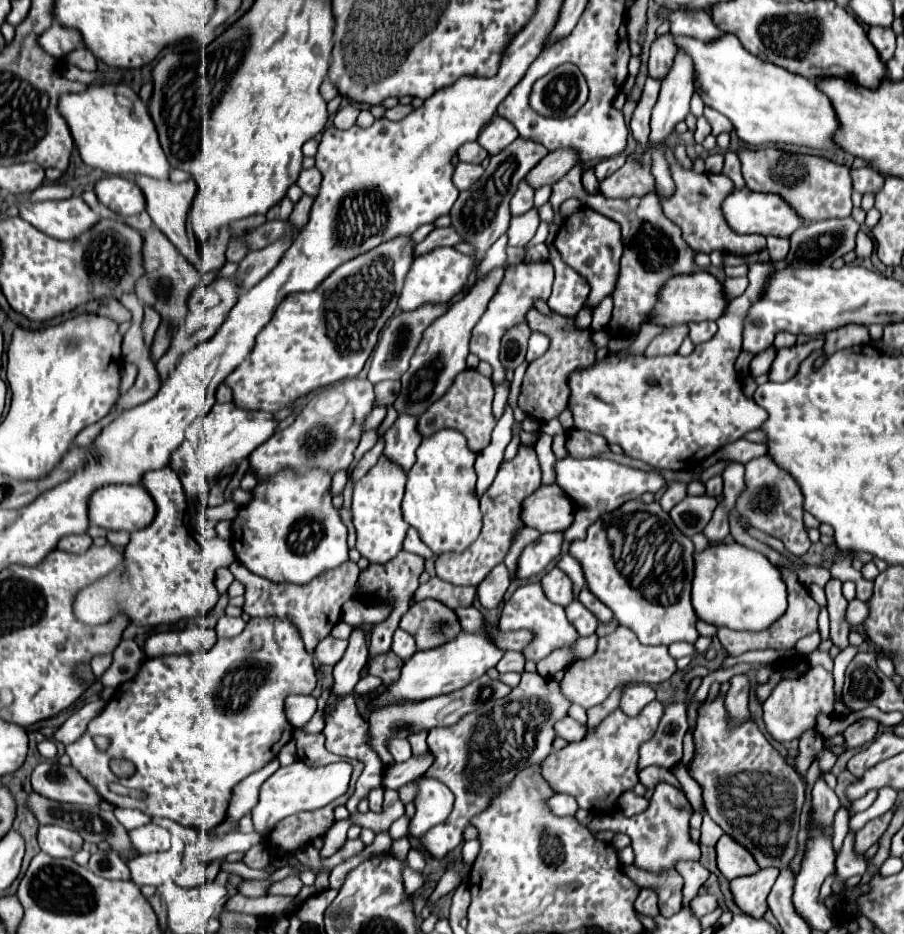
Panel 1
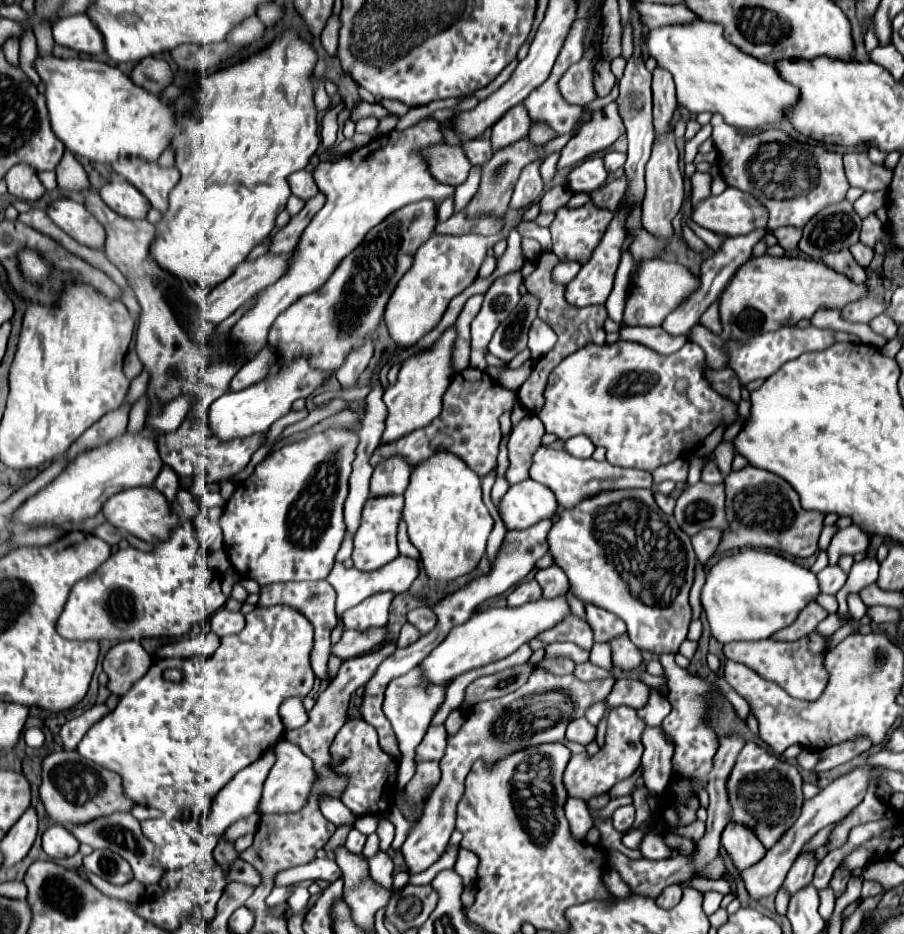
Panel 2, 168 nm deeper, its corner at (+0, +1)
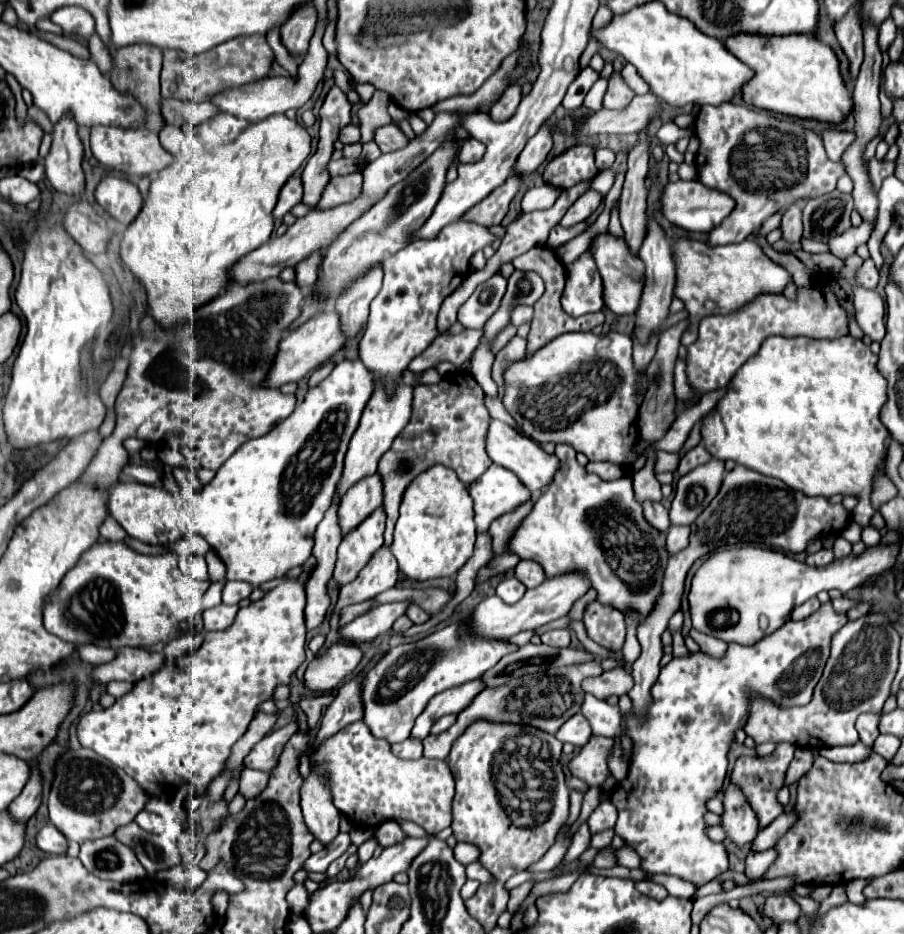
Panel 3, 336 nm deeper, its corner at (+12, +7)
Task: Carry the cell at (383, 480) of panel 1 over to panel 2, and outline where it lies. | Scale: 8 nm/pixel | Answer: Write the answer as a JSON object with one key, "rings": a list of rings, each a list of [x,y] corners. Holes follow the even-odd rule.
{"rings":[[[370,494],[368,496],[364,510],[362,510],[360,528],[354,536],[354,552],[352,552],[354,568],[358,568],[362,572],[378,570],[398,556],[396,528],[398,528],[400,516],[402,516],[402,506],[404,506],[404,498],[398,494],[390,494],[390,496],[372,496]]]}

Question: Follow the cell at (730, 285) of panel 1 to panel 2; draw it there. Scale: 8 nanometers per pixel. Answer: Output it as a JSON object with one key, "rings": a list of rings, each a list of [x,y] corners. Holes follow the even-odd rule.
{"rings":[[[718,300],[712,302],[712,306],[708,306],[708,310],[702,314],[700,318],[700,324],[710,328],[714,334],[720,334],[722,332],[722,326],[720,326],[720,308],[718,308]]]}

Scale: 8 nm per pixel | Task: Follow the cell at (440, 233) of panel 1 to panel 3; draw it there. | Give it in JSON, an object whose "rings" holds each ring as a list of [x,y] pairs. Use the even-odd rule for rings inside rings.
{"rings":[[[512,172],[500,188],[496,188],[488,198],[484,198],[480,204],[476,204],[476,208],[472,208],[468,214],[464,214],[462,220],[476,222],[480,226],[500,224],[508,212],[508,204],[512,202],[516,192],[520,190],[520,184],[522,184],[522,176]]]}

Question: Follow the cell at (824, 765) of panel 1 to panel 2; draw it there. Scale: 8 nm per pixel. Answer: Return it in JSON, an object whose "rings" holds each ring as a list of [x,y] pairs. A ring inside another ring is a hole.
{"rings":[[[804,748],[804,750],[798,754],[796,760],[798,760],[798,764],[800,764],[804,770],[814,770],[814,768],[816,768],[816,762],[818,762],[818,752]]]}

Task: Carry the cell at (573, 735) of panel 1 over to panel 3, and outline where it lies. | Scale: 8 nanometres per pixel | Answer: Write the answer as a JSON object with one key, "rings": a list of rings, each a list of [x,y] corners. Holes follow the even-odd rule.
{"rings":[[[582,714],[572,716],[572,720],[568,720],[558,732],[556,738],[560,742],[570,742],[574,746],[584,746],[592,736],[592,728],[588,724],[588,720]]]}

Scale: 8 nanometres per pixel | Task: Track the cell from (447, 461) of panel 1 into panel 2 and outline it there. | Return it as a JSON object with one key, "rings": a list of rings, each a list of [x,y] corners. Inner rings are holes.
{"rings":[[[440,450],[428,462],[412,468],[404,498],[402,518],[408,524],[410,542],[420,550],[426,574],[436,580],[454,580],[472,572],[486,552],[486,542],[494,526],[490,510],[482,500],[480,476],[468,470],[456,454]]]}

